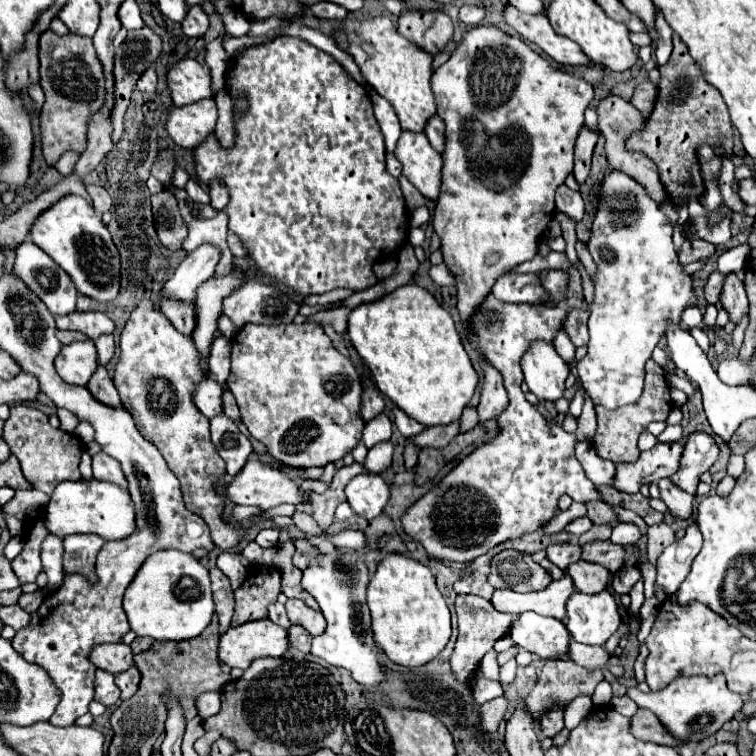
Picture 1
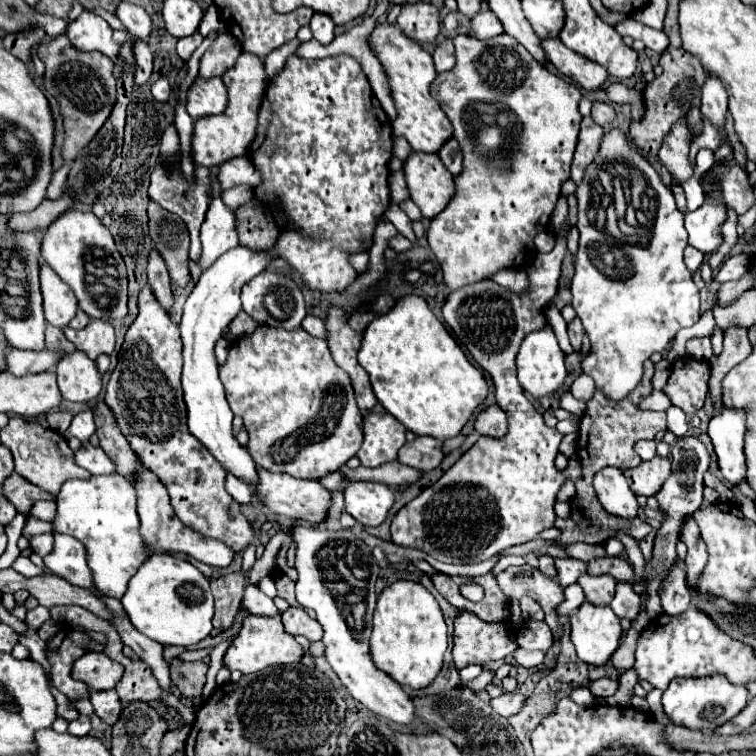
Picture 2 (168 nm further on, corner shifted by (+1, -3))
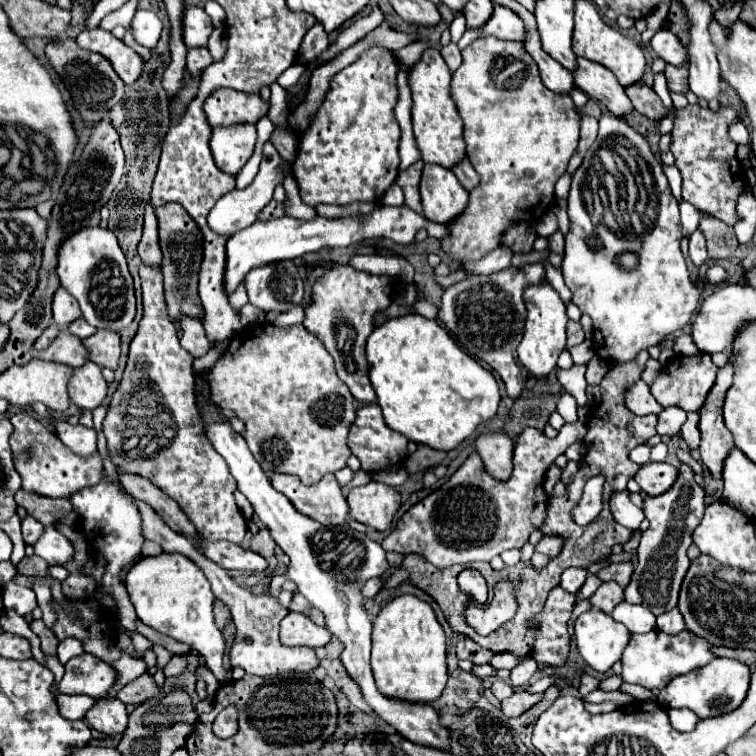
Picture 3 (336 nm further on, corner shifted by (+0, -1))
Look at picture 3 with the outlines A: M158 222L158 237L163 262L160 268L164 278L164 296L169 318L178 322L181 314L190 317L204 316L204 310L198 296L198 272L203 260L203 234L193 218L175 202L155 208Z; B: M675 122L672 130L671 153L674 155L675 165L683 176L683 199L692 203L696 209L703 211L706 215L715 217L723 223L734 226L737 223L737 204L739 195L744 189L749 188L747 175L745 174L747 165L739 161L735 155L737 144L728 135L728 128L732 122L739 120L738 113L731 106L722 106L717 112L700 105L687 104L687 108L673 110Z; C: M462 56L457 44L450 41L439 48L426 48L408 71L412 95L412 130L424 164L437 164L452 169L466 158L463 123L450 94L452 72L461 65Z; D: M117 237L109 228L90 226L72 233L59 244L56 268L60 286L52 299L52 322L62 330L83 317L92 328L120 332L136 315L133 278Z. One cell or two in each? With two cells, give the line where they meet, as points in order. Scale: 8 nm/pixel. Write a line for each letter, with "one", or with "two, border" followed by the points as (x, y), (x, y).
A: one
B: one
C: two, border (438, 48), (440, 56), (451, 72)
D: two, border (60, 286), (78, 303), (82, 316)

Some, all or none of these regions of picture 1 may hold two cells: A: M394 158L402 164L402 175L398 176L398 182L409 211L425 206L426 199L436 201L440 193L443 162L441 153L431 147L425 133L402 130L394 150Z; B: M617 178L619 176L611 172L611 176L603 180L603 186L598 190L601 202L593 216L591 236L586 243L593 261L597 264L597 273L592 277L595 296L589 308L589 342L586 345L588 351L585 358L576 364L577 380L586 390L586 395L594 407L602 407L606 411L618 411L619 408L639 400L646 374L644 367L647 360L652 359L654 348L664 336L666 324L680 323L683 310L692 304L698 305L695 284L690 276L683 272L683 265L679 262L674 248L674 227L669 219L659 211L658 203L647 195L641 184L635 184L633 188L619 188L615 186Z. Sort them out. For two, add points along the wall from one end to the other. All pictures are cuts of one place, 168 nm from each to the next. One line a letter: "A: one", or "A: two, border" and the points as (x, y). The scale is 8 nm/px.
A: two, border (402, 175), (414, 186), (425, 199)
B: one

